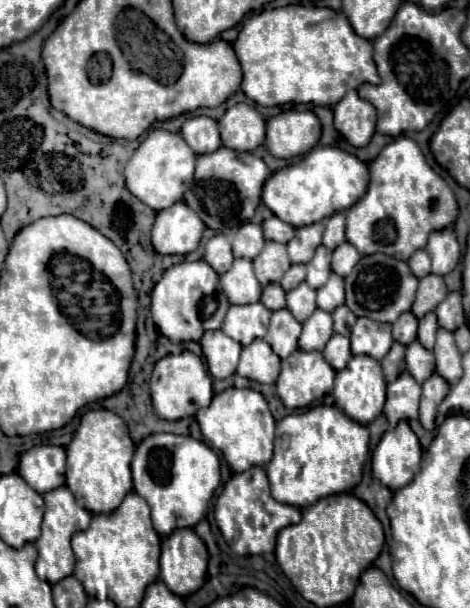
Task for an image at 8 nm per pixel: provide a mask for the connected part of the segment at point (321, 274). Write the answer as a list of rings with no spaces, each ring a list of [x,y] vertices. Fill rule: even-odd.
[[[320,246],[312,258],[312,262],[306,264],[306,282],[316,290],[320,286],[324,286],[324,282],[328,282],[330,278],[330,256],[332,252],[324,246]]]

